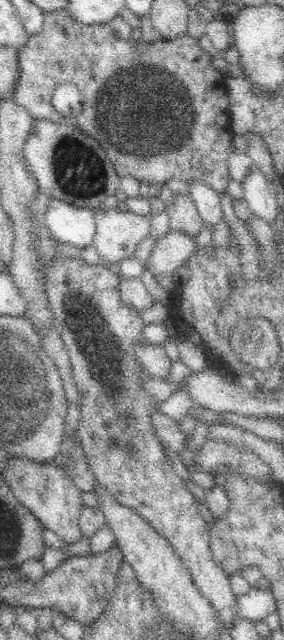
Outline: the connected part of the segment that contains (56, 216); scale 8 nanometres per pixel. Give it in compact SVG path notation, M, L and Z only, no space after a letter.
M58 198L48 199L43 224L52 239L82 250L93 245L95 211L90 207L69 205Z

